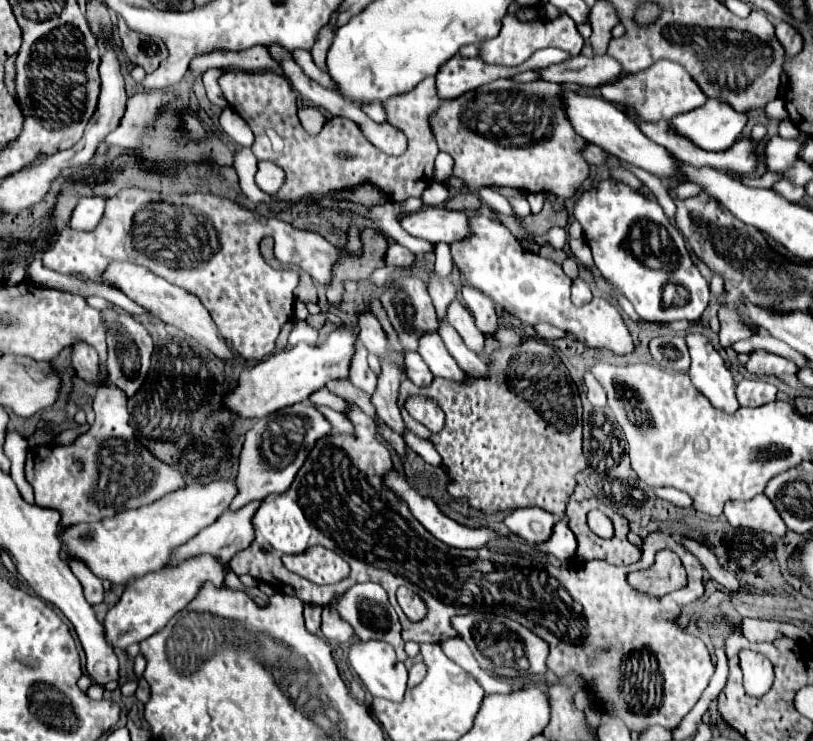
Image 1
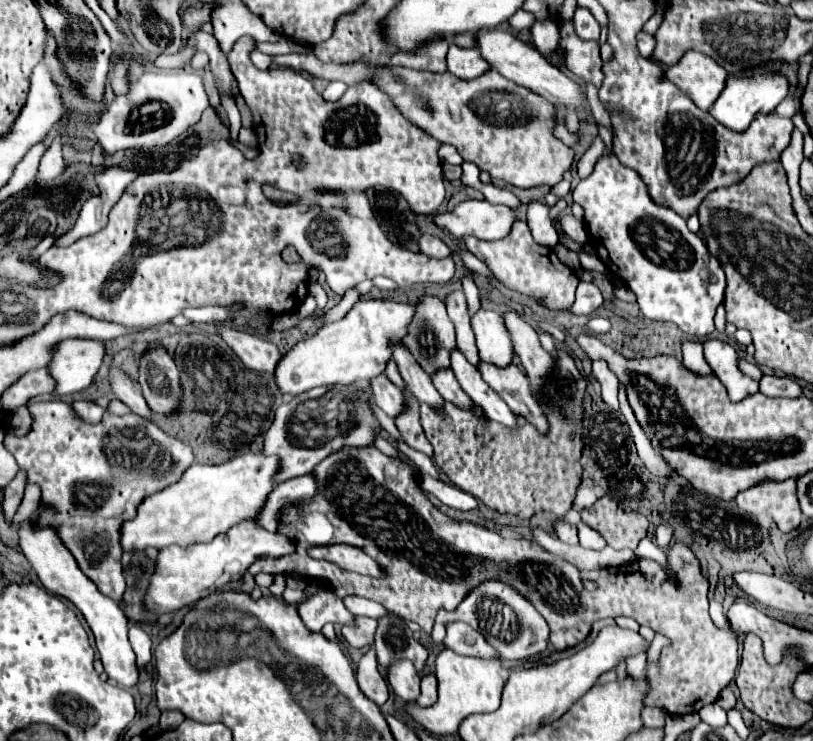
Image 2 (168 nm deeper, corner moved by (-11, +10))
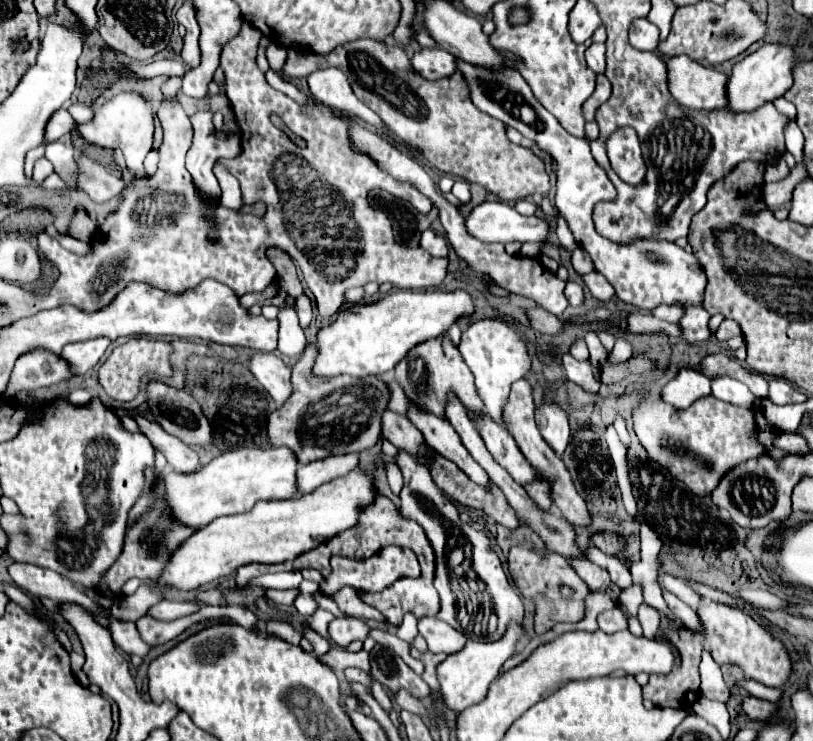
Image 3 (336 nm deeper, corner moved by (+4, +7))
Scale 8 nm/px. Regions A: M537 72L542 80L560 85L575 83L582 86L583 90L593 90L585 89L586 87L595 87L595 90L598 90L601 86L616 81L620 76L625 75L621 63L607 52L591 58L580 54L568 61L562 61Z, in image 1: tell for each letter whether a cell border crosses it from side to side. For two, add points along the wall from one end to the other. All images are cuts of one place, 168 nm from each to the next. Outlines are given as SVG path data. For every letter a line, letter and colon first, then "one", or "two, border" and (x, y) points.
A: one

